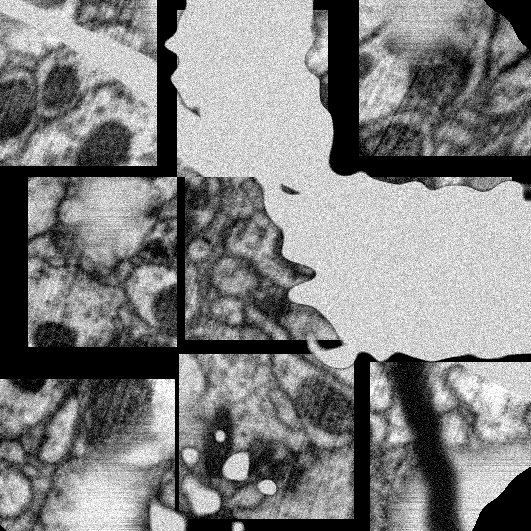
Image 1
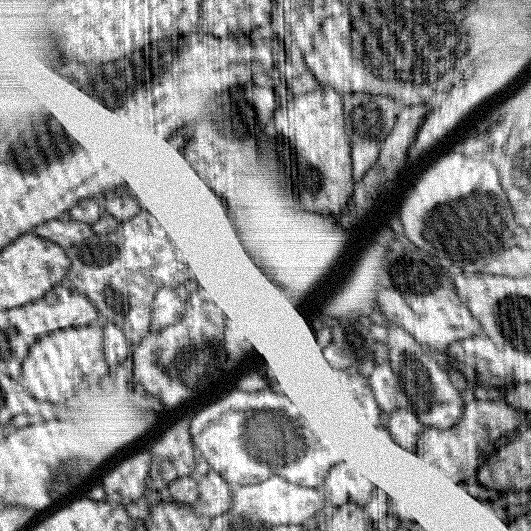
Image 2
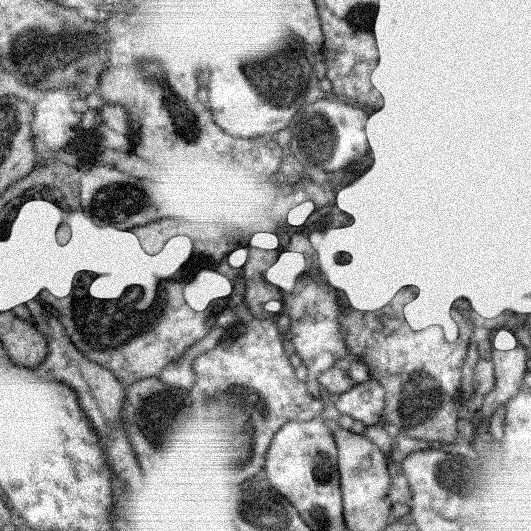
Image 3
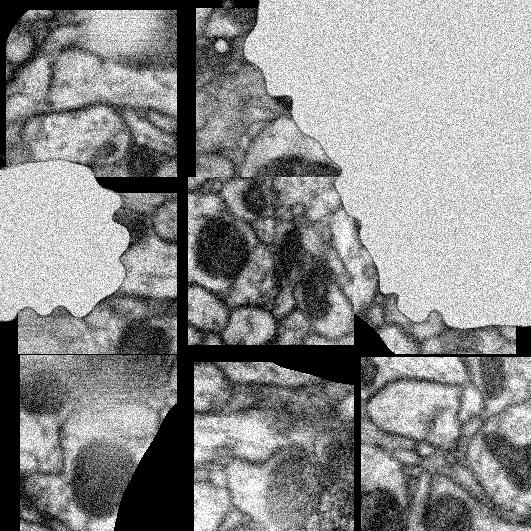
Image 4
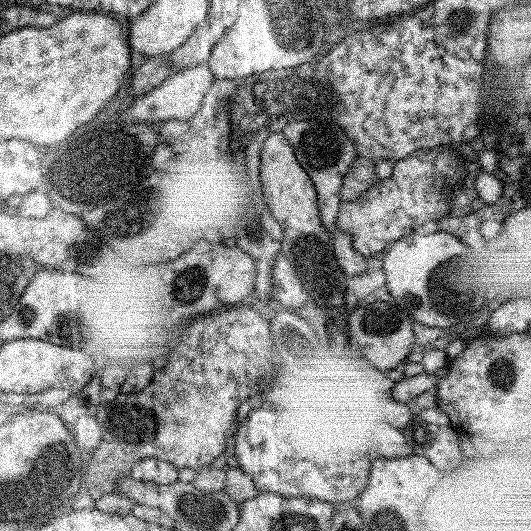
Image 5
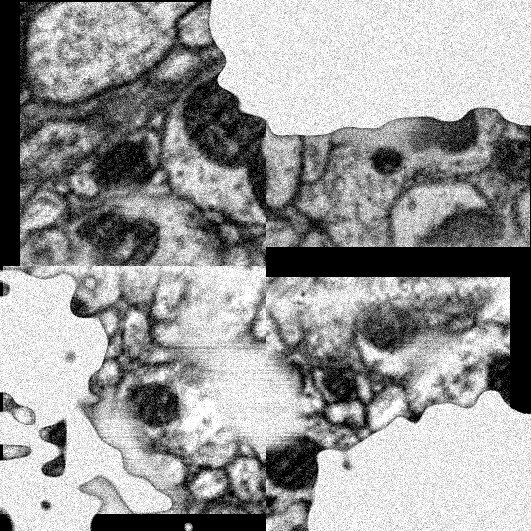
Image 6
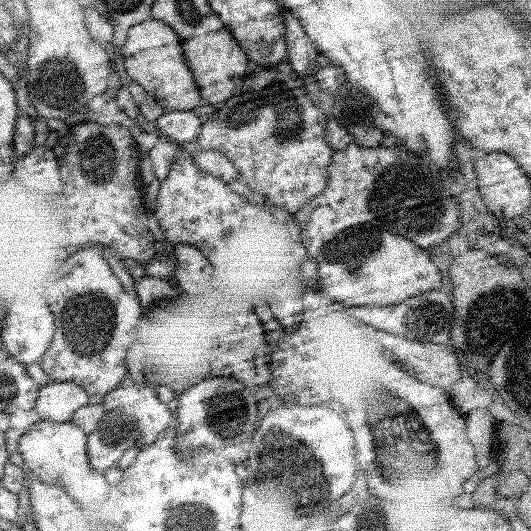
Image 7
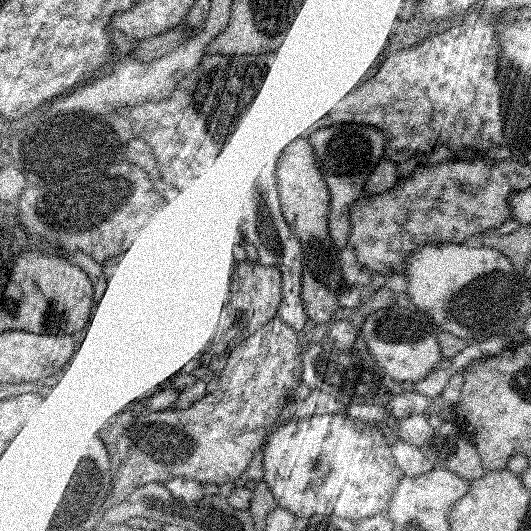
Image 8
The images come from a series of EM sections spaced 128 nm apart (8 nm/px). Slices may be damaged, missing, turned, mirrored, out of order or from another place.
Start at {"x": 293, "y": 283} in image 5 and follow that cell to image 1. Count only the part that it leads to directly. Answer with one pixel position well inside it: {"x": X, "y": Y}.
{"x": 229, "y": 276}

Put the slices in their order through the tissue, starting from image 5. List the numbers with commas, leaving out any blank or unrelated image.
5, 8, 1, 3, 6, 7, 2, 4

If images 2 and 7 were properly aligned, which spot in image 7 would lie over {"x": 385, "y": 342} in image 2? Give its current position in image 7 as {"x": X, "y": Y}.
{"x": 153, "y": 395}

